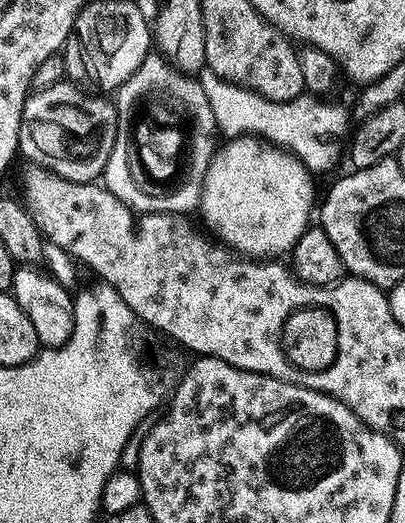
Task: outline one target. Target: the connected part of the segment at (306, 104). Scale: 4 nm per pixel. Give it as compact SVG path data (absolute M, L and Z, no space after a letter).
M209 68L198 74L197 80L204 88L202 100L207 101L213 109L218 132L224 138L254 135L270 141L292 153L307 166L308 170L323 169L327 159L334 153L335 145L331 142L331 129L339 133L346 123L347 117L339 109L331 105L322 105L322 100L309 95L300 95L294 101L270 101L252 89L243 89L232 85Z

